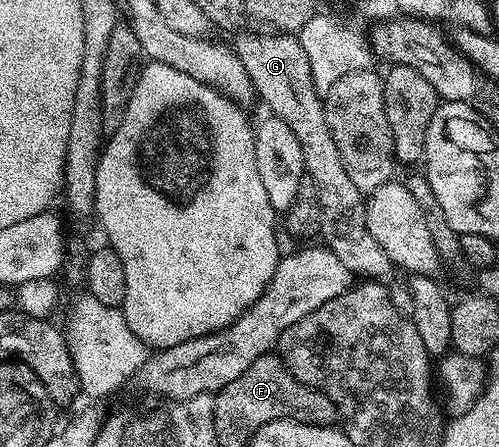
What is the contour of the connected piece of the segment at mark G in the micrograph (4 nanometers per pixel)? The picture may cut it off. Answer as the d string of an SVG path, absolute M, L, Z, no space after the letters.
M276 32L257 33L261 34L238 33L235 53L243 68L247 68L247 76L251 76L256 97L262 98L269 105L268 113L289 125L291 132L295 132L299 140L306 175L314 181L318 190L321 209L319 234L321 238L325 237L325 249L335 252L339 264L343 264L343 268L347 268L355 276L365 280L385 280L389 273L394 273L395 267L389 261L387 252L379 248L375 236L367 232L366 195L359 188L355 188L351 176L347 176L347 168L343 168L339 148L335 148L335 136L331 136L331 128L327 124L325 103L313 87L307 56L301 51L296 37Z

